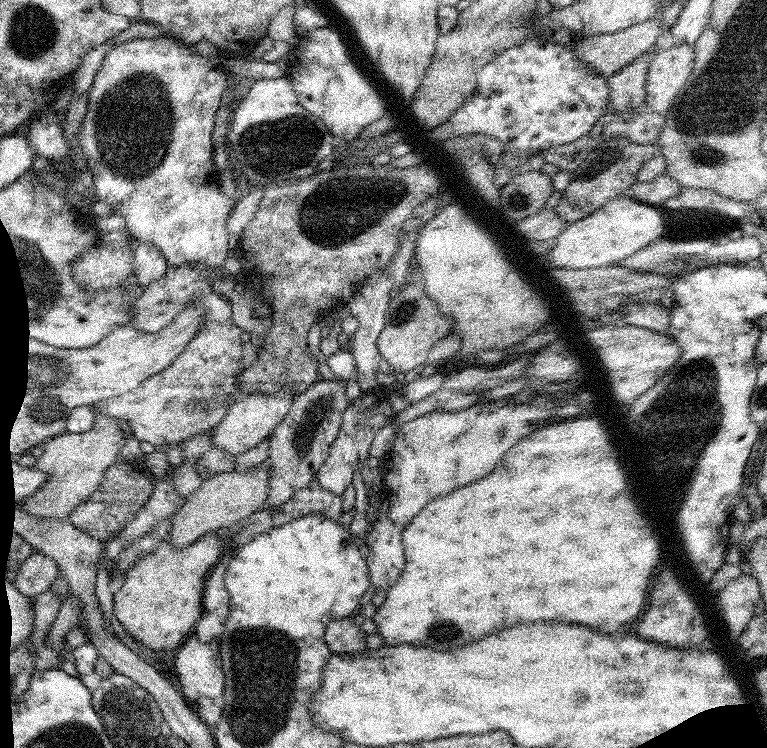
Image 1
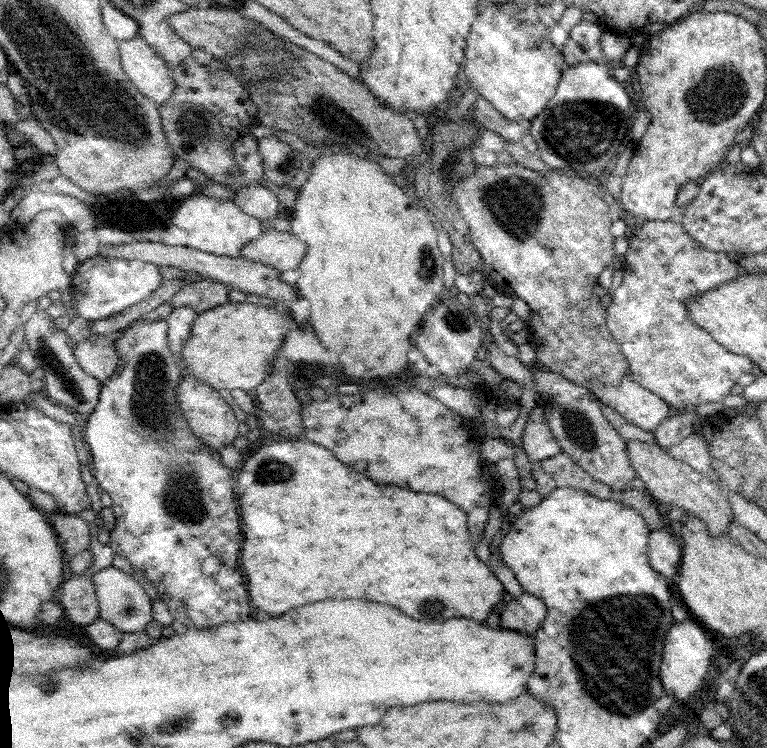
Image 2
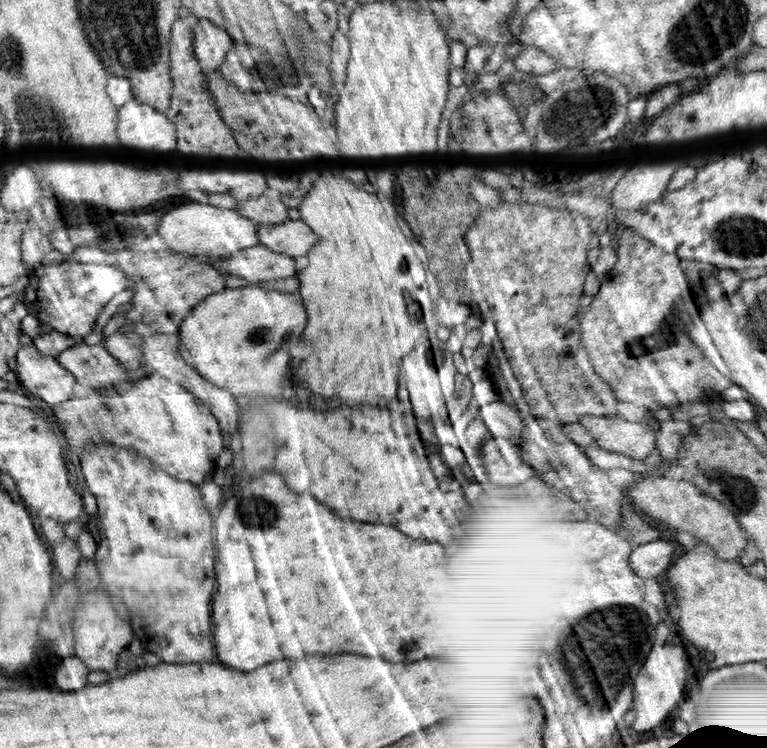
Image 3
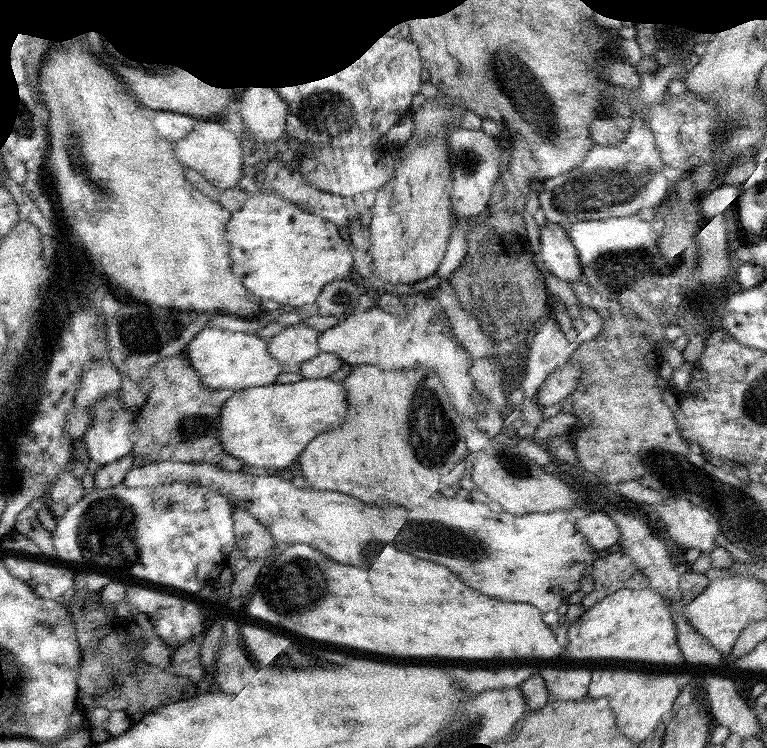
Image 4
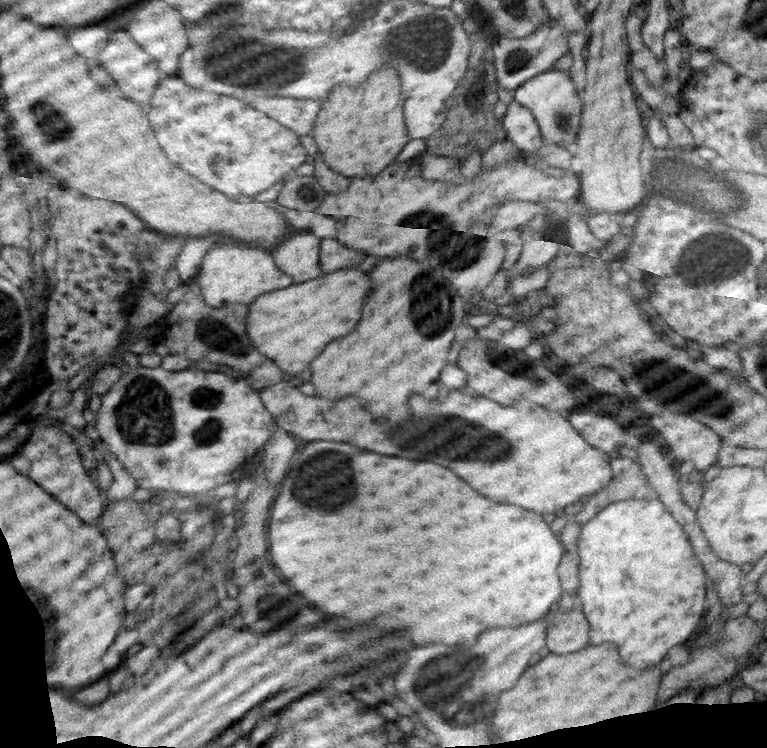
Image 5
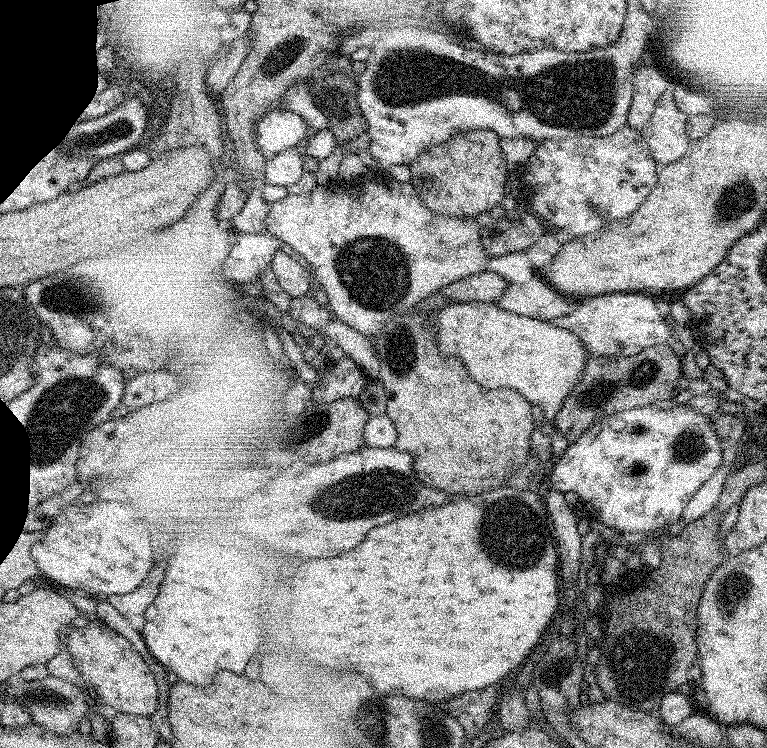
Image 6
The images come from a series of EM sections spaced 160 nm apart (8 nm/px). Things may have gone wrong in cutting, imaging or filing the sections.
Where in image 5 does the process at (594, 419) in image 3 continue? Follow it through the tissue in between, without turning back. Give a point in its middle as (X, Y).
(688, 440)

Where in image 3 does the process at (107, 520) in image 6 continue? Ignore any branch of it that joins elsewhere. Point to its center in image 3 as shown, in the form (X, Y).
(651, 560)

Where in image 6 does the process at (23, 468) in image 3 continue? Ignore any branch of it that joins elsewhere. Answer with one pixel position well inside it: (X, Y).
(764, 505)

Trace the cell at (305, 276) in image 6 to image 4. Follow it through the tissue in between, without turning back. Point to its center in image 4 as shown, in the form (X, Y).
(553, 389)

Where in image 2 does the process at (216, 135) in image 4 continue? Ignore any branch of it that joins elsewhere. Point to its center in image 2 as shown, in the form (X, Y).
(147, 69)

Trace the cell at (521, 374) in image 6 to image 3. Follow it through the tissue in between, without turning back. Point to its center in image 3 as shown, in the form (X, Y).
(246, 338)

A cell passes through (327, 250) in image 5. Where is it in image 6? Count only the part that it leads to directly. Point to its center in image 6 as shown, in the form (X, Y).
(484, 288)

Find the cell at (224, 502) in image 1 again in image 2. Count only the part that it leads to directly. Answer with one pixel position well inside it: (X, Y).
(666, 479)

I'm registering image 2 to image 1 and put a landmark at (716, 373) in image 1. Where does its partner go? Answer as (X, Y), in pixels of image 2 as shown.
(133, 374)

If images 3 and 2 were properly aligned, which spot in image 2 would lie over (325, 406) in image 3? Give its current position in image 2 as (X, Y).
(342, 389)

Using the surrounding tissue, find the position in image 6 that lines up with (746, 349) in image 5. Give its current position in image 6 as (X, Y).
(103, 390)

